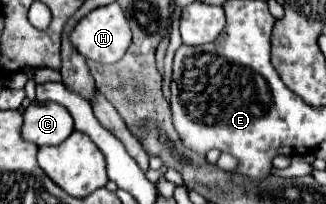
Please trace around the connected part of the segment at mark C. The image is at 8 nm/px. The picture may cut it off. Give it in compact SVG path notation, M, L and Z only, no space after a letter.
M32 102L24 110L22 138L36 146L58 146L74 132L74 120L60 104Z

